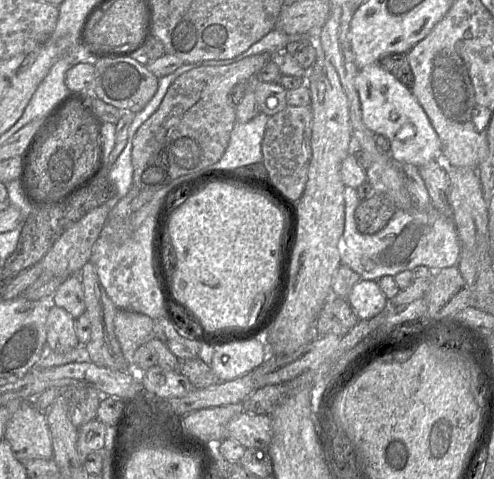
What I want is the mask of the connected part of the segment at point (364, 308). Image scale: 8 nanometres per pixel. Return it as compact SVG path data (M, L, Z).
M361 279L347 297L359 320L368 320L381 313L388 305L388 299L377 281Z

